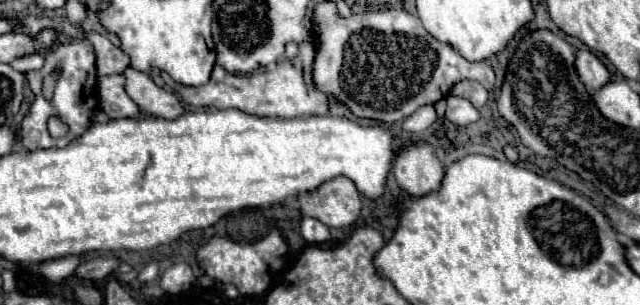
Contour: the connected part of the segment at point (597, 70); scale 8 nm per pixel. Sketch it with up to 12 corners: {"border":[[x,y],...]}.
{"border":[[576,54],[580,80],[592,90],[612,82],[598,56]]}

